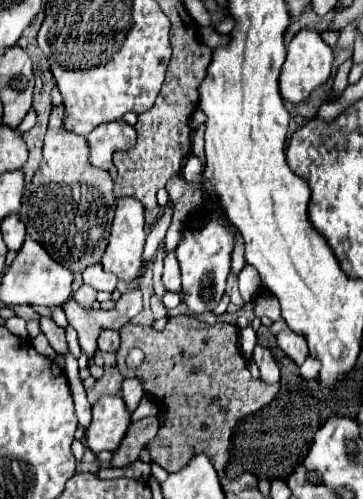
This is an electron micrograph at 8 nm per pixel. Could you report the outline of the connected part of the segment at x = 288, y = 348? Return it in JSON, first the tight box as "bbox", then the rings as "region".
{"bbox":[277,329,309,365],"region":[[[285,329],[277,335],[277,345],[295,365],[301,365],[309,355],[305,339],[301,335],[295,335],[291,329]]]}

